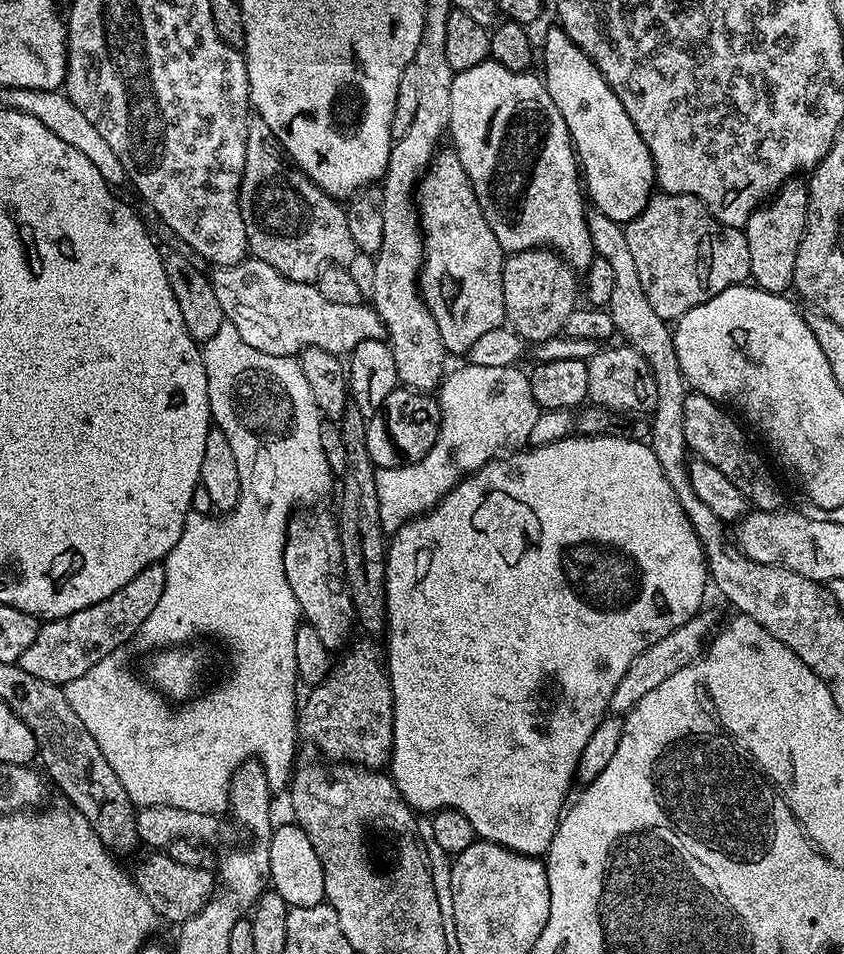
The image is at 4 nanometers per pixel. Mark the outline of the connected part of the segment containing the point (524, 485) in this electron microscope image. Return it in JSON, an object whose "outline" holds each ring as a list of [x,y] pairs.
{"outline":[[[577,435],[575,438],[559,440],[553,444],[538,444],[529,447],[529,452],[516,450],[505,455],[499,460],[492,461],[484,468],[479,468],[471,476],[464,477],[460,483],[455,484],[450,491],[438,501],[431,512],[424,513],[414,520],[409,520],[395,535],[391,537],[386,548],[386,563],[384,566],[384,581],[386,582],[386,594],[388,595],[388,623],[386,625],[386,637],[388,636],[388,664],[386,663],[386,676],[392,689],[392,713],[394,714],[394,742],[392,743],[392,758],[390,761],[390,775],[396,784],[396,789],[402,794],[408,807],[417,813],[431,814],[442,808],[453,808],[466,818],[470,818],[470,826],[481,840],[489,840],[509,848],[515,852],[521,852],[524,856],[543,857],[548,851],[550,842],[556,833],[556,826],[560,823],[562,813],[565,811],[564,799],[568,791],[574,788],[576,779],[576,767],[578,758],[582,758],[582,750],[586,742],[590,742],[590,734],[600,725],[602,717],[609,711],[611,695],[615,687],[621,682],[630,664],[652,643],[665,638],[671,631],[677,630],[695,614],[701,611],[700,603],[704,600],[704,587],[709,587],[710,577],[704,554],[704,548],[696,537],[694,526],[689,522],[688,515],[682,510],[654,450],[643,440],[623,440],[622,438],[610,438],[609,436],[585,436]]]}

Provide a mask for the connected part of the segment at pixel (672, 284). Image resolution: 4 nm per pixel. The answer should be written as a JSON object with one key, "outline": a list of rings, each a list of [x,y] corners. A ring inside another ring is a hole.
{"outline":[[[657,191],[648,197],[648,205],[642,214],[623,225],[623,230],[626,246],[630,246],[634,266],[638,269],[642,290],[646,290],[650,306],[654,306],[654,314],[658,314],[658,318],[665,322],[679,320],[686,310],[714,298],[714,294],[722,294],[722,290],[730,286],[745,283],[750,277],[750,246],[743,231],[715,220],[707,206],[693,196]]]}

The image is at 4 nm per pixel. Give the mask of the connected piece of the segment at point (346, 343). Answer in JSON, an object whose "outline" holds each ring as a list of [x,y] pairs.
{"outline":[[[245,258],[230,266],[213,267],[210,279],[214,286],[214,294],[218,294],[218,303],[224,311],[225,321],[233,324],[238,330],[238,334],[242,334],[242,338],[246,342],[250,342],[250,346],[254,346],[254,350],[262,350],[262,354],[296,356],[305,348],[321,348],[337,354],[348,354],[362,342],[385,339],[384,323],[375,308],[364,302],[354,306],[338,306],[334,302],[322,298],[315,283],[294,282],[290,278],[278,274],[278,270],[274,270],[274,266],[261,260]]]}

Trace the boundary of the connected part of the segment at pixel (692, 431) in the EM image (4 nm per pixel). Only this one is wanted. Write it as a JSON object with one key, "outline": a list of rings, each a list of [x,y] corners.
{"outline":[[[688,392],[686,402],[682,406],[682,426],[689,449],[699,459],[722,470],[722,474],[726,474],[726,478],[734,482],[738,490],[742,490],[745,500],[753,509],[761,512],[777,511],[781,507],[780,488],[776,485],[771,470],[764,465],[763,458],[752,449],[747,434],[723,411],[727,412],[708,396],[703,396],[700,392]]]}

